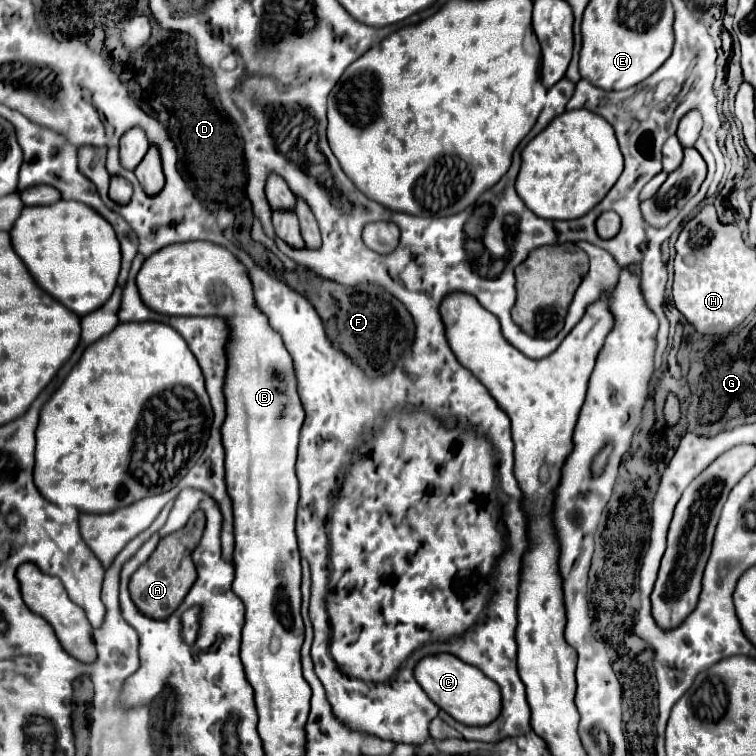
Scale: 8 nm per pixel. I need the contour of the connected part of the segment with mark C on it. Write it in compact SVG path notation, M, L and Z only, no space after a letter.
M441 652L441 654L431 654L419 660L415 668L415 680L421 684L425 694L447 714L451 714L457 722L469 724L469 726L483 726L489 724L497 718L501 710L501 692L499 686L489 680L485 674L479 672L479 668L473 668L457 656Z

